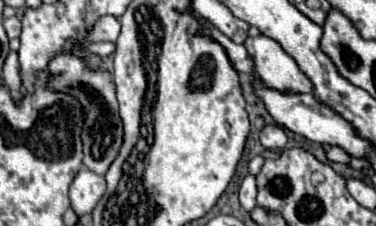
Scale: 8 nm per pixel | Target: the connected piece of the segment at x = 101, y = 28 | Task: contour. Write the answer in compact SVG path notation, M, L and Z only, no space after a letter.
M103 16L103 18L99 18L99 22L93 26L93 30L89 32L89 38L87 38L87 40L91 40L91 42L109 40L109 42L115 44L119 32L121 32L119 20L113 18L113 16Z

